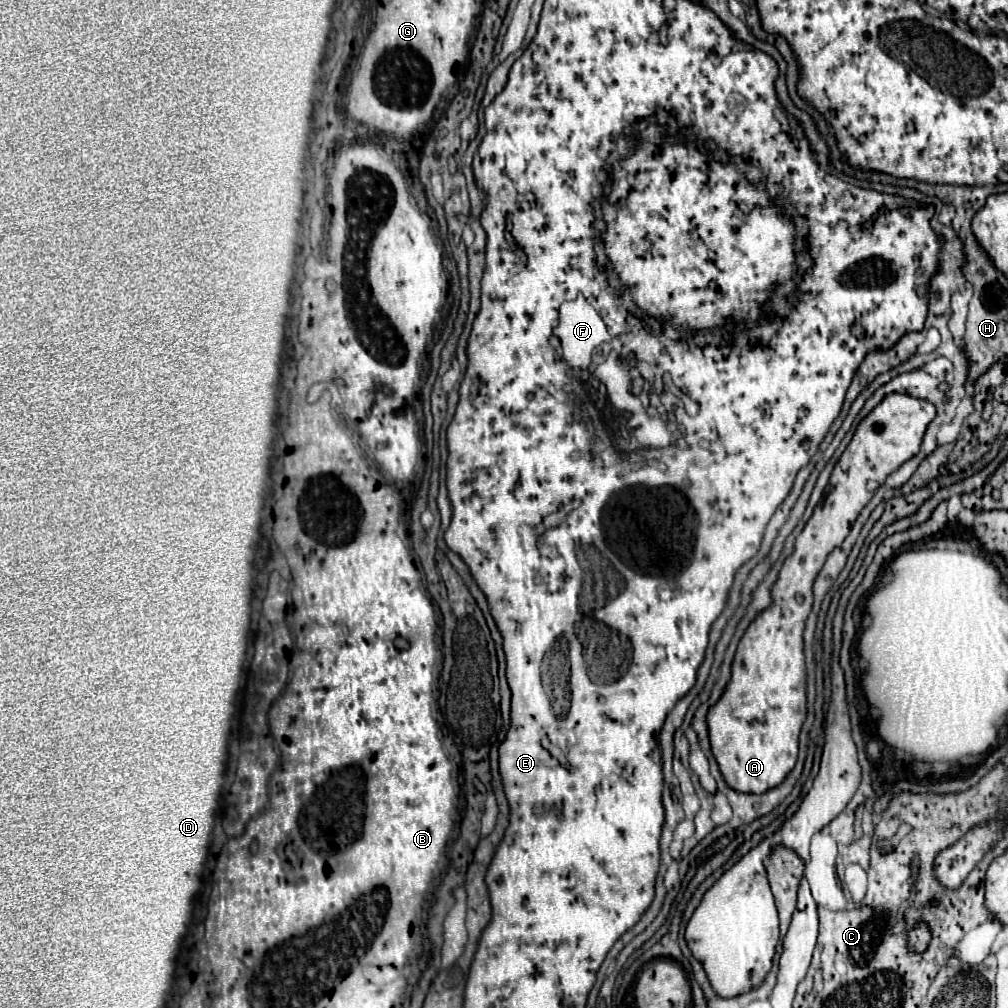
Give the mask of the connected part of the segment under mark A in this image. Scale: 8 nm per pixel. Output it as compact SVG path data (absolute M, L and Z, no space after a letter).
M889 393L883 397L883 401L859 423L855 429L855 435L847 449L843 451L841 459L837 461L829 487L833 487L825 499L815 507L811 519L807 521L803 533L795 539L795 551L785 559L777 581L771 587L771 605L763 609L747 627L741 645L737 647L733 665L731 665L731 679L727 683L727 689L723 691L721 699L709 709L707 713L707 727L709 727L709 739L711 739L711 751L717 753L717 765L723 773L723 779L727 785L741 793L763 793L775 785L779 785L785 775L795 767L797 761L797 739L801 723L805 721L807 709L805 709L805 655L803 655L803 629L805 619L813 605L813 581L817 573L821 571L827 555L843 543L843 539L849 535L851 525L855 523L861 509L869 503L873 497L873 491L867 489L867 481L877 481L877 485L883 485L887 475L891 475L899 465L909 461L913 455L917 455L923 433L927 425L935 417L935 407L925 401L917 399L907 393Z

